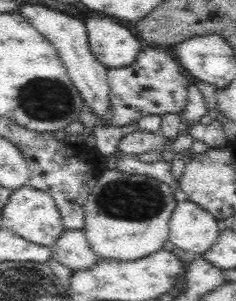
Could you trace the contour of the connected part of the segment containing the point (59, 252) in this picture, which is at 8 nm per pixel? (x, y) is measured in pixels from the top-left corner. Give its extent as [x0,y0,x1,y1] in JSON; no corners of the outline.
[49,229,99,271]

